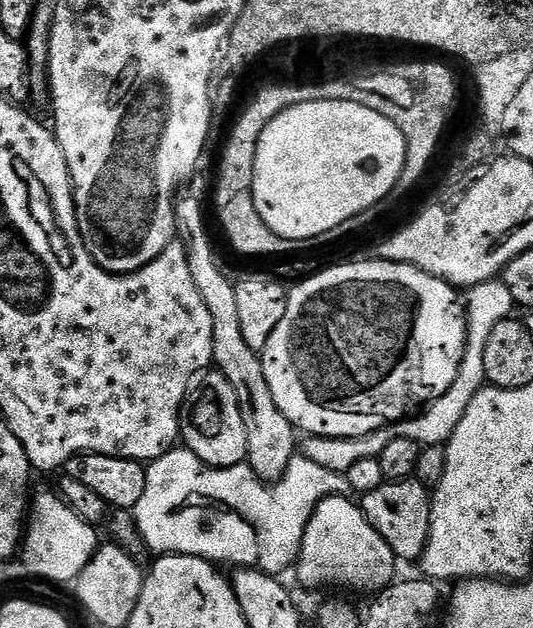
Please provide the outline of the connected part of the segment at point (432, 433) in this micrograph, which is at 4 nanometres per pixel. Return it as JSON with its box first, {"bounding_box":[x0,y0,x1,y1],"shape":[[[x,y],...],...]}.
{"bounding_box":[301,278,517,473],"shape":[[[498,278],[485,281],[481,285],[470,288],[465,295],[465,314],[467,316],[467,348],[463,354],[461,365],[457,369],[457,375],[453,377],[453,383],[441,397],[437,397],[432,403],[426,404],[414,417],[400,418],[398,423],[391,423],[387,427],[377,429],[368,435],[353,437],[352,439],[330,439],[320,435],[312,435],[304,438],[301,443],[302,458],[315,461],[324,469],[346,473],[354,462],[361,461],[364,457],[378,457],[381,449],[389,445],[389,441],[408,439],[417,441],[420,448],[438,447],[446,444],[450,439],[453,429],[457,429],[458,422],[465,415],[465,409],[469,409],[469,401],[477,397],[477,393],[487,383],[485,377],[485,341],[489,341],[489,333],[502,319],[512,318],[517,304],[513,301],[513,295]]]}

